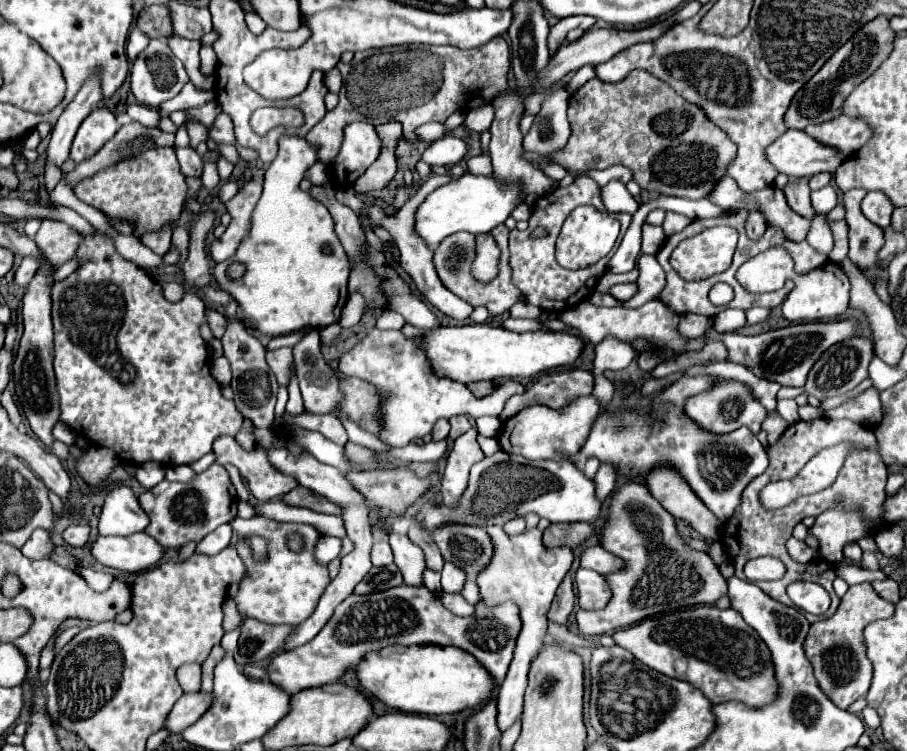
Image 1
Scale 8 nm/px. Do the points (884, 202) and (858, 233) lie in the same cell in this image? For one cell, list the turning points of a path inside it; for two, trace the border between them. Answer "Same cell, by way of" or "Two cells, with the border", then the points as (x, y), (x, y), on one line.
Two cells, with the border (867, 191), (867, 195), (863, 198), (860, 205), (861, 212), (863, 212), (867, 220), (884, 229)

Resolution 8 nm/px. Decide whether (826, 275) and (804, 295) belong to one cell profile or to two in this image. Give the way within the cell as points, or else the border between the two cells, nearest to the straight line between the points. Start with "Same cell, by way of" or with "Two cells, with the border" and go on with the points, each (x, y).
Same cell, by way of (821, 288)

